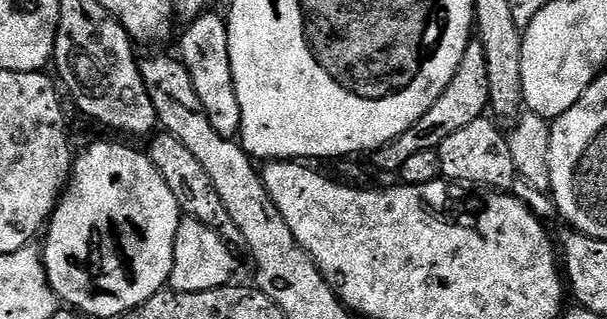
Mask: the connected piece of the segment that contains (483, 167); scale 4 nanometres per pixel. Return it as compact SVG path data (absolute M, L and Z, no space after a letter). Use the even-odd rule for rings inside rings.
M485 116L468 123L461 131L454 132L437 149L441 176L447 181L461 183L467 187L485 187L495 191L510 191L516 185L516 174L512 167L512 151L508 151L506 133Z

